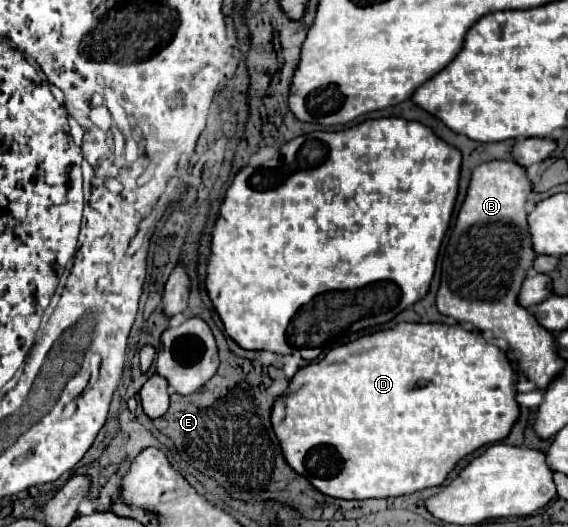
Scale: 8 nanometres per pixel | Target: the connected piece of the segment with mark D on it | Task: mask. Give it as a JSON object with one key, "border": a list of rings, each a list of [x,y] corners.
{"border":[[[396,324],[394,328],[380,330],[368,336],[362,336],[354,342],[342,344],[332,348],[322,360],[310,362],[304,368],[300,368],[288,382],[288,388],[284,394],[280,394],[272,408],[272,430],[276,438],[280,440],[280,448],[284,452],[284,458],[288,466],[294,468],[300,476],[304,476],[318,492],[332,496],[332,498],[346,498],[346,500],[364,500],[364,498],[390,498],[390,496],[402,496],[416,490],[440,486],[448,472],[458,464],[460,458],[472,454],[474,450],[500,442],[508,436],[512,424],[518,418],[518,404],[514,400],[516,388],[512,382],[512,368],[502,350],[488,344],[480,334],[468,332],[462,326],[446,326],[446,324]]]}

